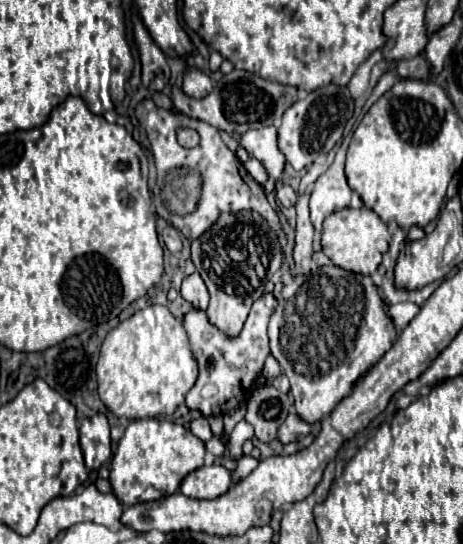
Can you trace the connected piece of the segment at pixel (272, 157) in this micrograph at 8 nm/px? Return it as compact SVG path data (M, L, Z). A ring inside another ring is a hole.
M266 126L266 128L260 128L260 130L244 132L238 142L240 142L242 148L246 148L248 154L252 154L254 158L264 162L264 166L268 170L268 180L262 186L264 186L266 192L272 192L278 176L282 174L284 162L286 162L284 154L276 146L276 128Z

